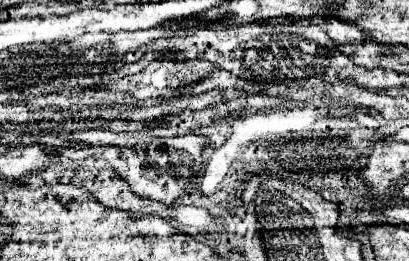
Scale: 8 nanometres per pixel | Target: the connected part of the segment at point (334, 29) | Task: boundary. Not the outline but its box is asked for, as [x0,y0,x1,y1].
[326,18,368,44]

